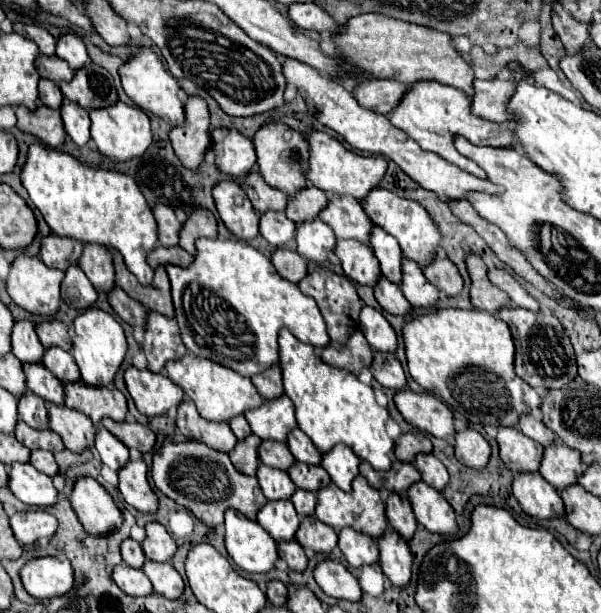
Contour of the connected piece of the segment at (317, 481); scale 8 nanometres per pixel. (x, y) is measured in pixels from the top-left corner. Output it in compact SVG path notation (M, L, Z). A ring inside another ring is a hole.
M296 461L296 465L292 465L292 469L288 469L288 475L296 487L314 491L314 493L332 483L326 469L322 469L320 465L304 465L304 463Z

